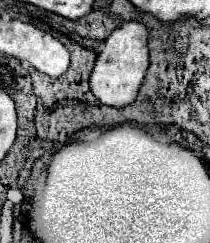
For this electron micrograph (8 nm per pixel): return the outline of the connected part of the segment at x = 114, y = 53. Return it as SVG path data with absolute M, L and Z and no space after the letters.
M128 21L116 27L106 39L96 55L94 69L90 73L90 89L102 105L126 107L130 105L142 85L142 79L148 71L148 33L146 27L138 21Z

